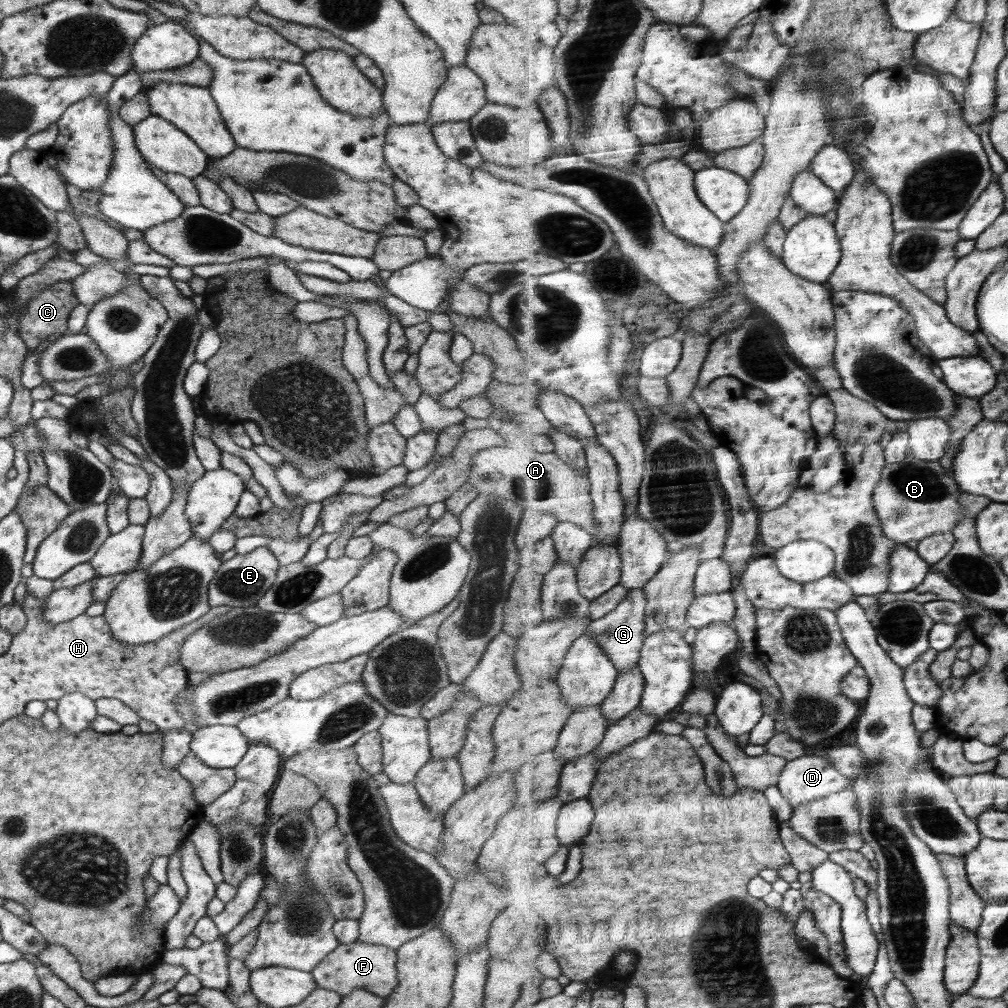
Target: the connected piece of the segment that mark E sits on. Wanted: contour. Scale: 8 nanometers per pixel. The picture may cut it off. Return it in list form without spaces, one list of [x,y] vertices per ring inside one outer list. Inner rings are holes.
[[[263,546],[248,554],[237,554],[230,560],[221,561],[220,568],[216,571],[208,587],[207,597],[210,607],[254,607],[272,586],[279,566],[277,556],[274,556],[269,548]]]

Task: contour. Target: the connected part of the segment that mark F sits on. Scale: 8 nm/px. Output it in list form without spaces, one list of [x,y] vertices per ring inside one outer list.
[[[358,941],[351,944],[340,943],[336,950],[318,962],[311,973],[318,987],[332,990],[342,997],[355,988],[363,988],[385,998],[398,986],[396,959],[397,952],[386,946],[362,944]]]

